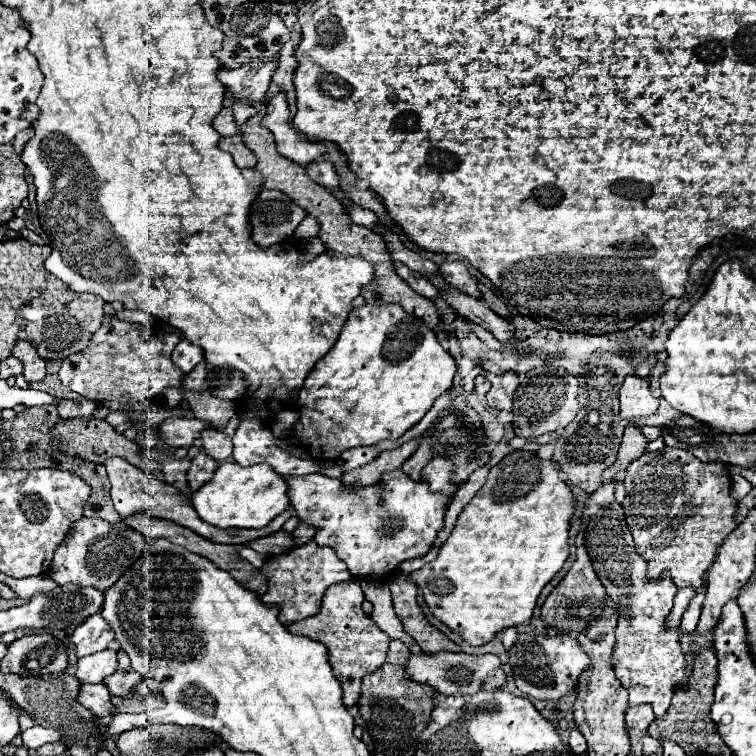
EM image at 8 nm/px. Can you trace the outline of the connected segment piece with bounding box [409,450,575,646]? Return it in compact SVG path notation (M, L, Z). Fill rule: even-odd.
M515 450L507 454L491 468L483 488L463 508L451 536L439 548L437 558L409 574L421 588L433 616L459 632L471 646L481 646L503 628L527 622L533 616L537 596L567 560L569 522L575 516L575 496L559 478L559 470L561 466L555 460L543 460L533 452Z

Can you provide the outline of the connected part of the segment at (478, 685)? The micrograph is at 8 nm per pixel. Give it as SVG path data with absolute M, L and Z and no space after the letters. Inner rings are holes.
M437 652L437 654L421 654L421 656L411 656L407 662L407 674L415 682L431 684L437 692L441 694L475 694L479 690L485 692L495 692L505 684L505 672L495 654L483 654L483 656L473 656L465 652Z

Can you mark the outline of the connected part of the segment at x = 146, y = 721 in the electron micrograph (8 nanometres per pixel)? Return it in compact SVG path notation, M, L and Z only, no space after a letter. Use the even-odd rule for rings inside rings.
M145 712L145 714L117 714L113 718L113 722L109 724L109 732L121 734L125 730L131 730L131 728L137 728L137 726L149 726L149 724L151 724L149 712Z

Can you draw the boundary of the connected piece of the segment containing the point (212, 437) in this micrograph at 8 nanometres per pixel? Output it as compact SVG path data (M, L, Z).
M207 428L203 434L201 434L201 440L203 440L203 450L205 454L209 454L213 460L217 462L225 462L231 452L233 452L233 444L231 444L231 438L227 438L221 430L215 430L215 428Z

